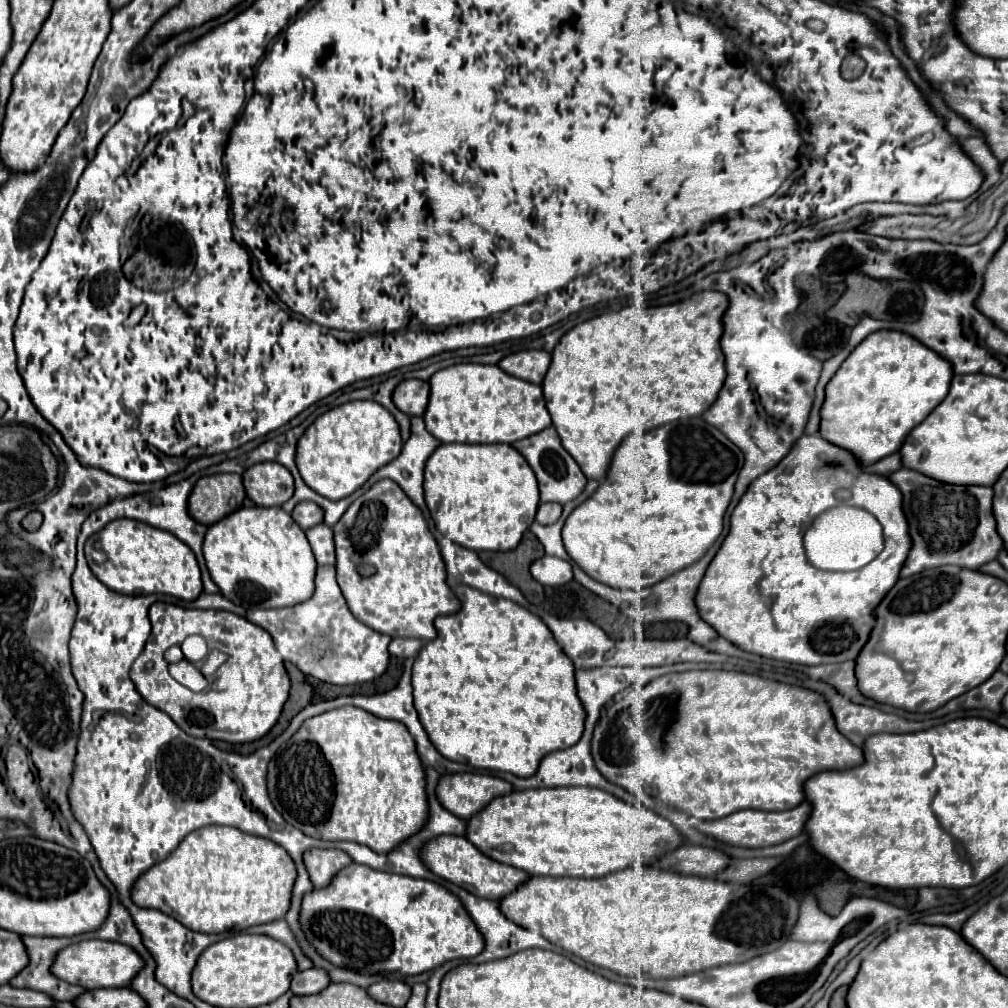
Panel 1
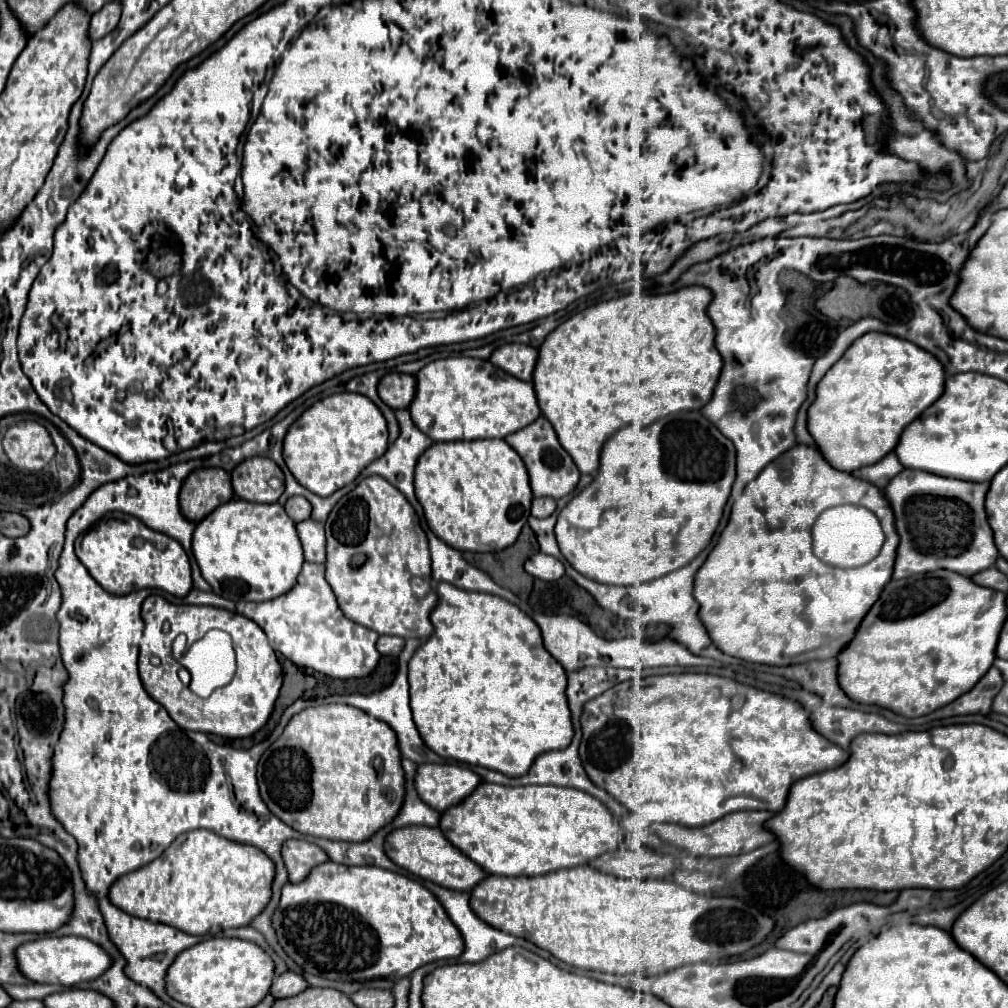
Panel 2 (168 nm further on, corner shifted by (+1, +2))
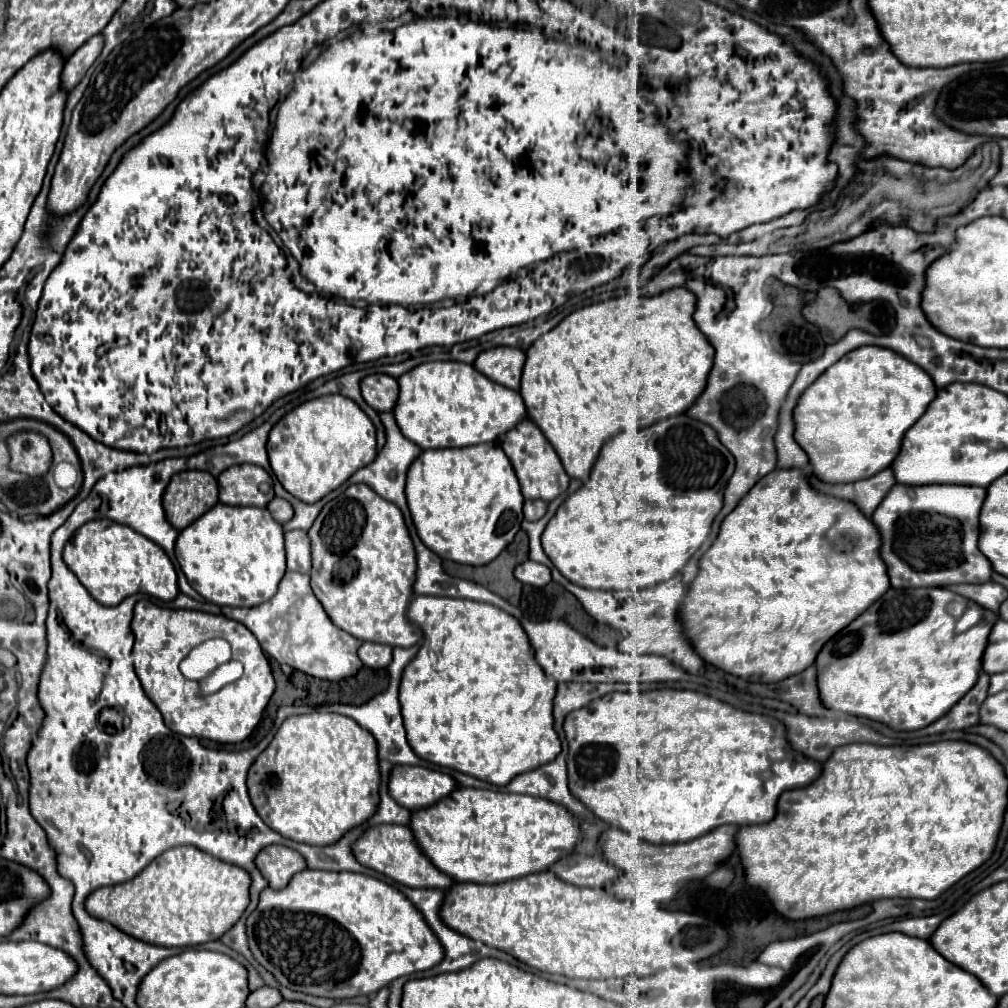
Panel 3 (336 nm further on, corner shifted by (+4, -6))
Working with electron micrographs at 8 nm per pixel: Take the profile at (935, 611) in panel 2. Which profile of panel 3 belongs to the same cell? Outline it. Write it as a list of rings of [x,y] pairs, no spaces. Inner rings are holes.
[[[944,587],[888,589],[864,615],[832,637],[816,657],[822,703],[828,709],[886,723],[896,731],[922,729],[946,715],[976,685],[988,635],[996,621],[998,613],[982,609],[972,599]]]

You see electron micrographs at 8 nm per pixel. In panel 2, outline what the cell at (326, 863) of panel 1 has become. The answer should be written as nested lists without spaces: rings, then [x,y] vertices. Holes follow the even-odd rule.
[[[289,839],[287,843],[283,843],[281,851],[283,851],[283,861],[285,861],[291,883],[303,881],[315,865],[321,865],[323,861],[329,859],[321,847],[317,847],[309,841]]]

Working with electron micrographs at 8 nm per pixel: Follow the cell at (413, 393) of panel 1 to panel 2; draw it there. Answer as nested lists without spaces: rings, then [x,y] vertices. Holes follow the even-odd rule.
[[[389,373],[381,377],[377,393],[391,409],[407,409],[415,397],[415,377],[405,373]]]

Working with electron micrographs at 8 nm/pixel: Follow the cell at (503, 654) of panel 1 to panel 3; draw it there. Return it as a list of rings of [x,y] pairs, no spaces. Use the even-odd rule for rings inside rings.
[[[416,595],[408,607],[408,617],[416,625],[420,625],[420,629],[424,631],[424,643],[422,643],[420,651],[416,653],[416,657],[404,669],[402,683],[400,683],[400,705],[402,705],[406,737],[418,757],[422,757],[430,763],[448,767],[448,769],[468,773],[468,775],[484,779],[484,781],[490,781],[494,785],[508,785],[516,775],[520,775],[524,771],[532,771],[532,769],[556,759],[556,755],[562,751],[562,743],[554,729],[554,715],[552,715],[552,699],[556,695],[558,683],[538,667],[538,663],[534,659],[534,649],[528,641],[528,635],[524,633],[524,627],[520,625],[520,621],[516,617],[508,615],[506,611],[502,611],[490,603],[478,603],[478,601],[470,601],[470,599],[452,599],[452,597],[432,597],[432,595]]]

